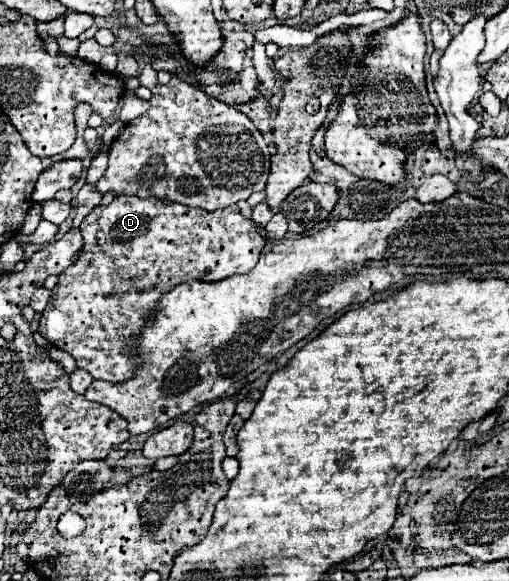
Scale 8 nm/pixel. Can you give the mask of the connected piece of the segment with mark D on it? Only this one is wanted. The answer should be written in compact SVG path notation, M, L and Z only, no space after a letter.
M131 194L117 196L109 206L97 206L81 224L83 250L79 262L59 274L57 286L51 290L51 302L41 314L39 334L53 342L59 350L71 354L81 370L87 370L93 378L109 382L125 382L135 376L141 360L125 348L133 338L139 338L147 320L153 314L159 298L187 280L219 282L233 274L249 272L265 246L265 238L255 230L253 222L239 214L239 208L227 206L215 212L189 208L183 204L159 200L159 198L135 198Z

